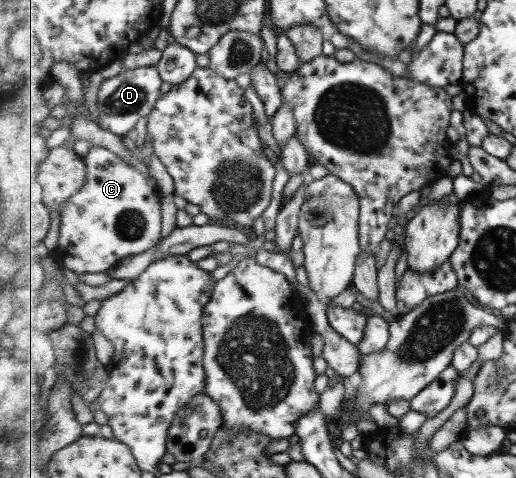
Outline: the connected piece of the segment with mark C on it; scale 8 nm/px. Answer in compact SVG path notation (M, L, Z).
M92 146L85 157L87 182L84 188L64 205L52 242L43 249L47 262L58 262L78 273L108 272L124 259L144 254L160 242L162 237L162 203L151 180L132 167L113 151L102 146Z

